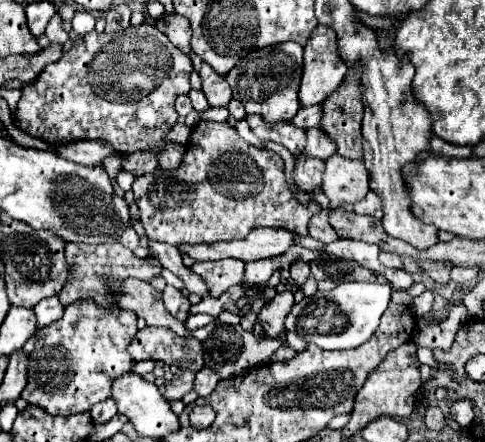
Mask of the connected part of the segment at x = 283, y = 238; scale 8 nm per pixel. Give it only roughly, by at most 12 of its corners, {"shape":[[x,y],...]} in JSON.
{"shape":[[255,228],[243,240],[185,246],[195,260],[245,262],[283,254],[293,234]]}

